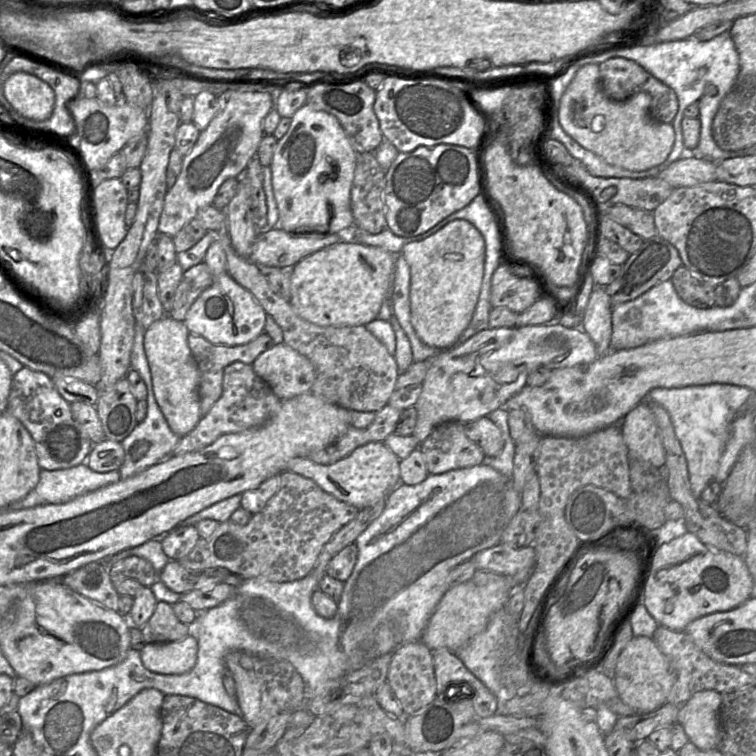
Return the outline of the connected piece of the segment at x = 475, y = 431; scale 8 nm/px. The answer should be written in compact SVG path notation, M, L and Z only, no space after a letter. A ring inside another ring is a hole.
M488 417L464 424L467 437L477 444L486 456L494 457L502 451L504 442L501 430Z

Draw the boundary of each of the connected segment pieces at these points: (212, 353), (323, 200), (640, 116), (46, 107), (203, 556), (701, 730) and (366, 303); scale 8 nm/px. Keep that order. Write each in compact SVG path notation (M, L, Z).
M265 332L261 333L254 340L238 346L215 345L204 337L189 333L188 346L197 363L200 372L199 401L201 416L207 414L214 403L222 395L222 382L224 370L234 362L253 364L259 355L276 345L273 339Z
M307 104L298 109L291 118L288 131L277 142L270 166L273 193L279 211L277 227L290 233L337 234L354 225L351 188L357 155L358 153L334 116Z
M587 64L579 69L565 90L558 118L570 137L605 162L625 170L645 171L666 160L675 140L672 123L652 119L650 104L651 96L646 92L624 101L610 99L600 86L599 65Z
M29 73L11 74L4 83L4 96L20 116L32 121L50 118L54 109L54 90L47 82Z
M284 471L279 474L277 493L262 511L252 515L246 525L236 524L230 519L220 523L210 537L200 537L193 550L177 562L189 571L224 568L242 579L259 577L274 582L295 581L312 572L325 544L338 530L352 521L358 512L357 507L327 493L313 480L291 471Z
M703 690L680 705L676 723L683 726L689 741L701 751L716 749L719 744L721 701L722 694Z
M339 241L301 260L291 270L290 304L303 319L319 326L359 326L377 319L382 304L391 298L395 255L357 241Z

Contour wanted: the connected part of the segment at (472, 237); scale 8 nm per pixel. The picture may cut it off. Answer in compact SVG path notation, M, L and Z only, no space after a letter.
M456 219L424 240L403 246L401 255L410 268L411 323L419 339L430 347L450 348L467 328L475 311L485 265L485 240L469 221Z

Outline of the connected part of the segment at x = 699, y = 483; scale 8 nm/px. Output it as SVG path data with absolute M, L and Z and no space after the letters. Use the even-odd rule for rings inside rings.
M719 383L654 388L648 393L649 402L660 405L669 415L687 462L691 493L695 498L699 498L706 485L715 479L732 421L751 395L752 391L746 387Z

